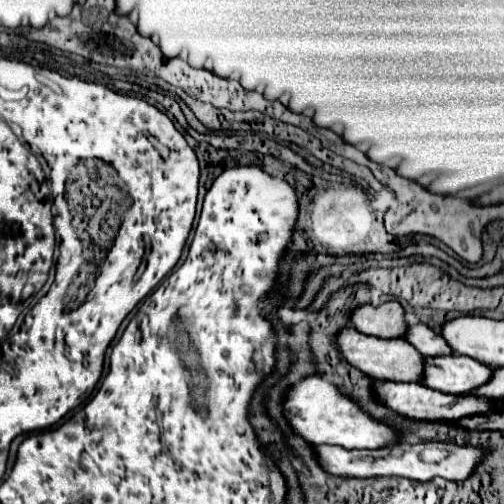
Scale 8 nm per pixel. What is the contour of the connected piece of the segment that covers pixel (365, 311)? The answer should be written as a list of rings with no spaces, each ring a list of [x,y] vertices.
[[[398,302],[360,306],[352,314],[352,324],[358,332],[376,338],[404,338],[404,330],[408,330],[404,308]]]

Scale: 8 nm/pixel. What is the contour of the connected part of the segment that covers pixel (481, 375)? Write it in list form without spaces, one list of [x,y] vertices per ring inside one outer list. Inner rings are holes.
[[[428,356],[422,384],[460,396],[476,390],[476,386],[484,386],[484,382],[492,378],[494,370],[496,368],[468,356]]]

